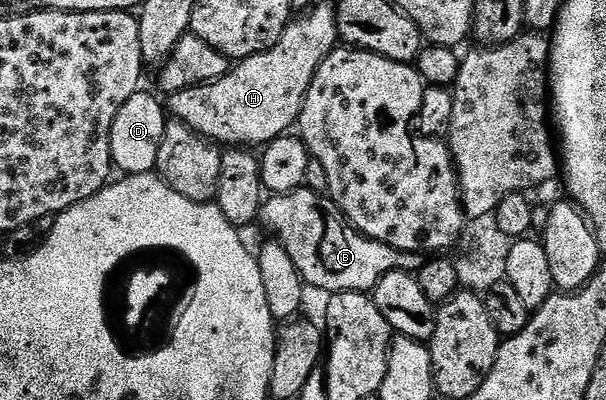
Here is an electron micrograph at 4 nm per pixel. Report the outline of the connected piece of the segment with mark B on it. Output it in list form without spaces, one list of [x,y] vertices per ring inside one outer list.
[[[305,186],[295,188],[293,192],[287,192],[281,196],[272,194],[265,199],[261,210],[260,220],[270,231],[275,239],[290,254],[298,274],[304,279],[309,289],[321,288],[324,294],[335,294],[338,292],[363,292],[371,293],[377,282],[386,274],[397,270],[415,273],[424,264],[425,257],[418,252],[399,252],[397,248],[386,246],[377,240],[371,240],[363,236],[357,228],[349,226],[343,219],[337,218],[338,213],[335,204],[325,198],[319,191],[313,191]]]

